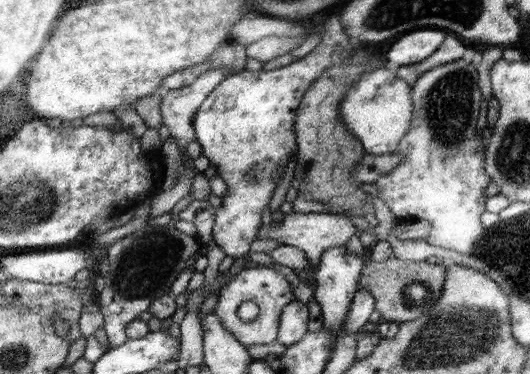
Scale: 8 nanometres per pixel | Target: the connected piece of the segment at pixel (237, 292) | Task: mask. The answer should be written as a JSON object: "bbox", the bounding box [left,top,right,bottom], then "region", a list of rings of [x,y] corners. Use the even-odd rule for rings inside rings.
{"bbox":[213,266,296,346],"region":[[[270,266],[244,267],[233,279],[220,288],[219,299],[213,314],[220,318],[224,327],[235,334],[235,337],[245,346],[264,345],[277,340],[278,320],[280,320],[282,309],[291,301],[296,300],[296,289],[292,288],[292,281],[288,281],[288,277],[284,277],[284,273],[280,273],[280,269]],[[244,301],[254,301],[259,307],[258,317],[250,323],[242,321],[236,312]]]}

